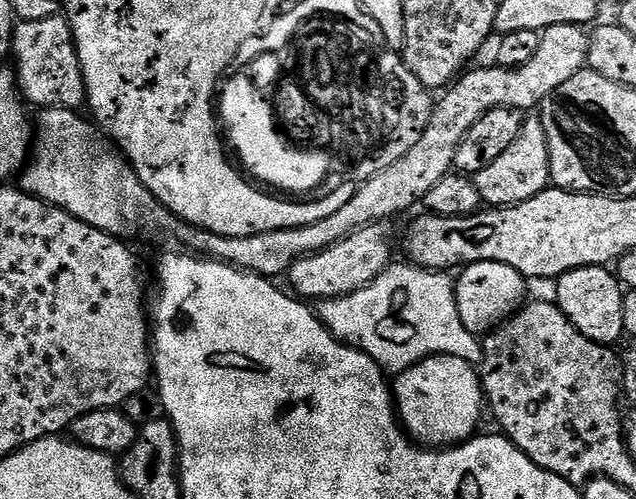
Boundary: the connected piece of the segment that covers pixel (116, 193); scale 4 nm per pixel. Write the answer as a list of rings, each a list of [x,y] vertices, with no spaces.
[[[552,26],[540,31],[540,36],[539,52],[535,52],[535,56],[531,56],[531,60],[523,66],[510,68],[490,64],[486,70],[470,69],[462,73],[440,95],[423,136],[419,136],[419,144],[415,144],[415,148],[411,148],[403,160],[391,164],[391,168],[383,168],[383,172],[364,179],[360,183],[362,186],[354,189],[351,200],[347,200],[339,212],[331,212],[331,216],[323,216],[323,220],[315,220],[315,224],[242,238],[228,238],[199,230],[169,213],[167,207],[141,183],[132,165],[120,153],[112,154],[97,139],[99,130],[92,121],[84,122],[76,110],[54,106],[42,113],[45,115],[41,118],[41,127],[35,130],[35,145],[19,186],[25,193],[60,210],[68,210],[71,216],[116,238],[170,238],[181,245],[178,247],[194,255],[208,255],[212,261],[226,262],[237,270],[250,270],[260,278],[277,280],[280,274],[281,277],[288,275],[294,262],[301,258],[323,252],[331,248],[331,244],[351,236],[364,226],[384,223],[389,220],[385,218],[393,218],[411,209],[416,202],[418,205],[427,192],[431,192],[431,188],[435,188],[435,184],[439,184],[439,180],[446,178],[454,169],[459,144],[484,114],[506,108],[529,112],[525,110],[532,106],[533,109],[540,107],[544,98],[551,96],[559,84],[567,84],[571,76],[586,69],[589,34],[582,27]]]

